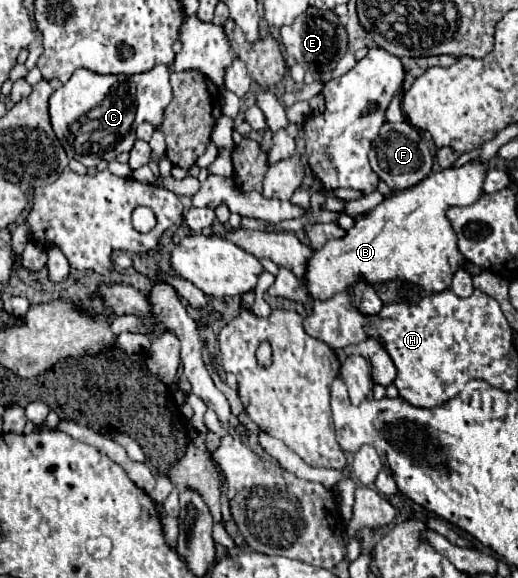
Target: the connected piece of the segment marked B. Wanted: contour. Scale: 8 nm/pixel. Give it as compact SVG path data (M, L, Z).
M472 159L460 167L440 169L422 183L386 197L376 209L358 217L342 239L330 239L322 249L312 253L302 279L302 289L308 299L328 301L336 293L348 291L360 279L366 283L402 279L430 293L450 289L454 273L464 267L464 257L458 251L446 211L456 205L464 207L476 203L482 197L486 173L488 163Z

